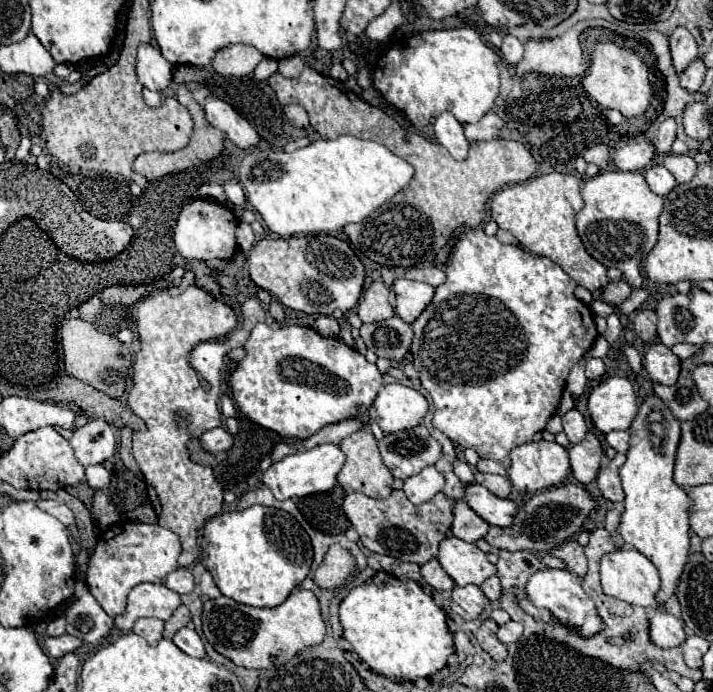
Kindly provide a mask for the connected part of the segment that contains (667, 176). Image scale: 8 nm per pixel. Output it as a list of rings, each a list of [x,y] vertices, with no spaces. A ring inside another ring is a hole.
[[[653,165],[649,169],[643,171],[649,187],[653,189],[653,193],[657,195],[669,195],[673,191],[673,187],[677,185],[675,177],[663,167],[663,165]]]

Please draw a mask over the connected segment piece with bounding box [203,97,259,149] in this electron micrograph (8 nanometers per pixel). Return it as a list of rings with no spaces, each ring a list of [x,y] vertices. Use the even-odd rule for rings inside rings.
[[[207,97],[205,101],[205,113],[209,123],[223,133],[223,137],[228,137],[239,149],[253,149],[259,143],[257,131],[251,127],[249,121],[245,121],[235,109],[215,97]]]

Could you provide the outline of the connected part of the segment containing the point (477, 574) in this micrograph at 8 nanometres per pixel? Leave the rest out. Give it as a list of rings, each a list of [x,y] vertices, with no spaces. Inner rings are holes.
[[[457,537],[445,539],[439,545],[437,559],[457,585],[481,585],[487,577],[497,575],[497,567],[489,563],[487,555],[475,543],[465,543]]]

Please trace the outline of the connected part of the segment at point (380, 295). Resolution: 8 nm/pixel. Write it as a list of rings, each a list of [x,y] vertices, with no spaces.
[[[373,281],[365,291],[357,305],[357,313],[363,323],[377,323],[391,319],[395,315],[395,309],[389,303],[389,289],[381,281]]]

